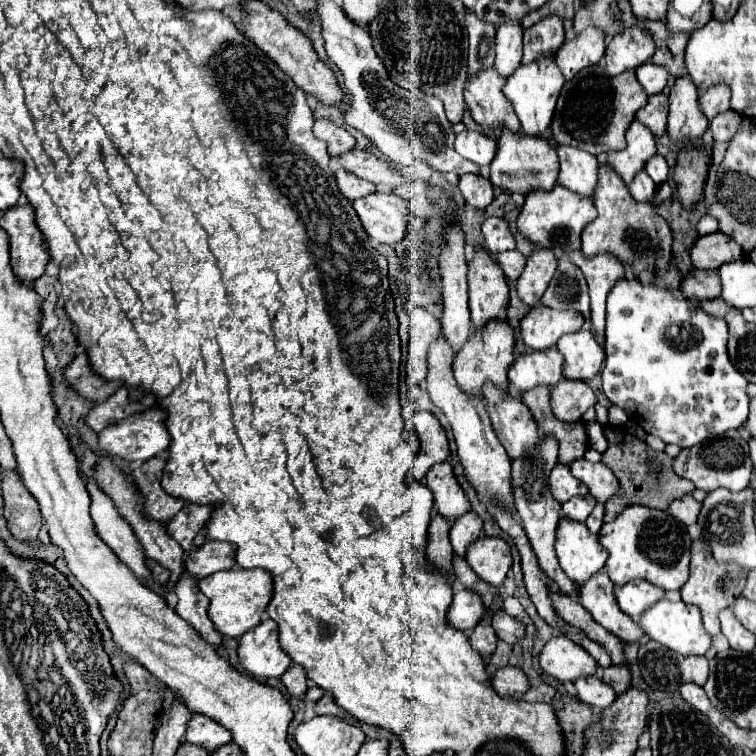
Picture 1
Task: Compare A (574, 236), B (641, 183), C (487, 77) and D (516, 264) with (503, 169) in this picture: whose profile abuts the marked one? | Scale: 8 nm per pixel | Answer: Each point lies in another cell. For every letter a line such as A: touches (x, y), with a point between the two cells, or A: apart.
A: touches (542, 190)
B: apart
C: touches (509, 130)
D: apart

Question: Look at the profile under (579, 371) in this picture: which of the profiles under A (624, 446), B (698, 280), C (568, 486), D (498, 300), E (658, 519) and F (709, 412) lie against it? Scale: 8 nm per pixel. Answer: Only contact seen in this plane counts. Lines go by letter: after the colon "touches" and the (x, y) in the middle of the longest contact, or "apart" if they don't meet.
A: apart
B: apart
C: apart
D: apart
E: apart
F: touches (603, 359)

